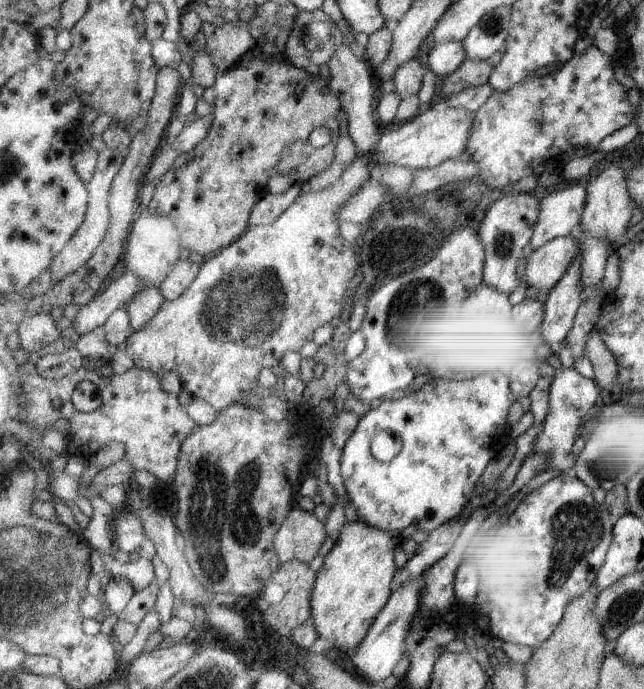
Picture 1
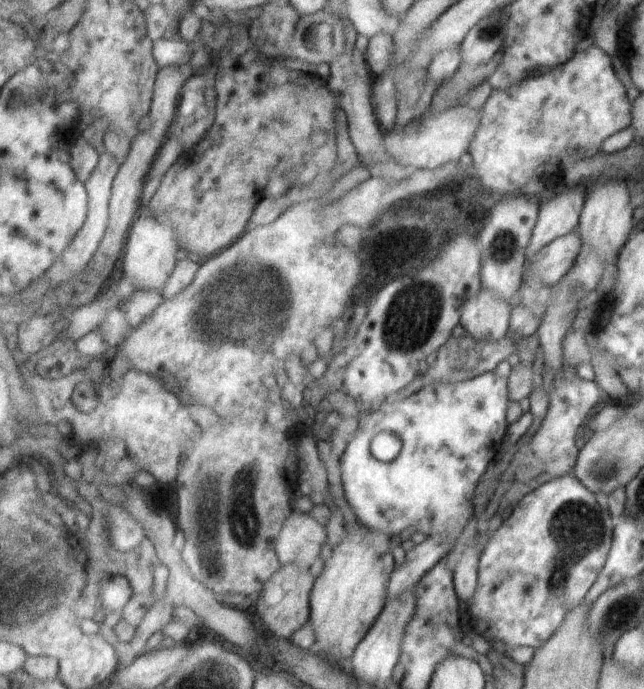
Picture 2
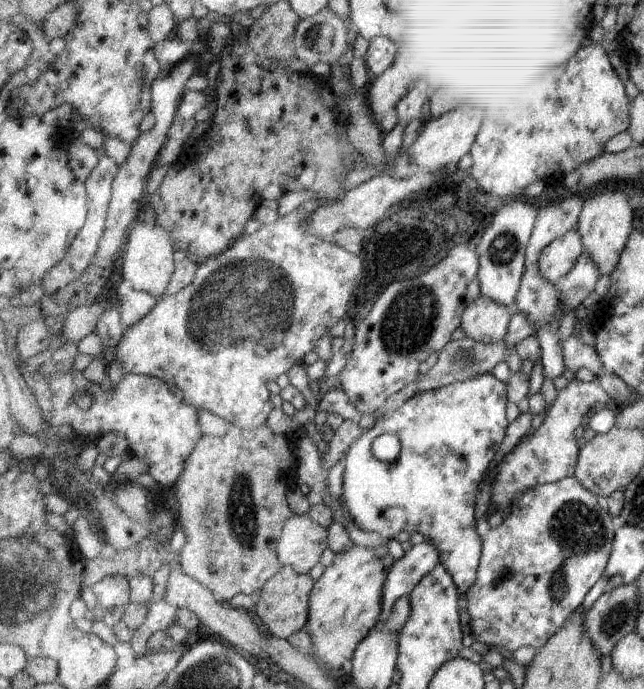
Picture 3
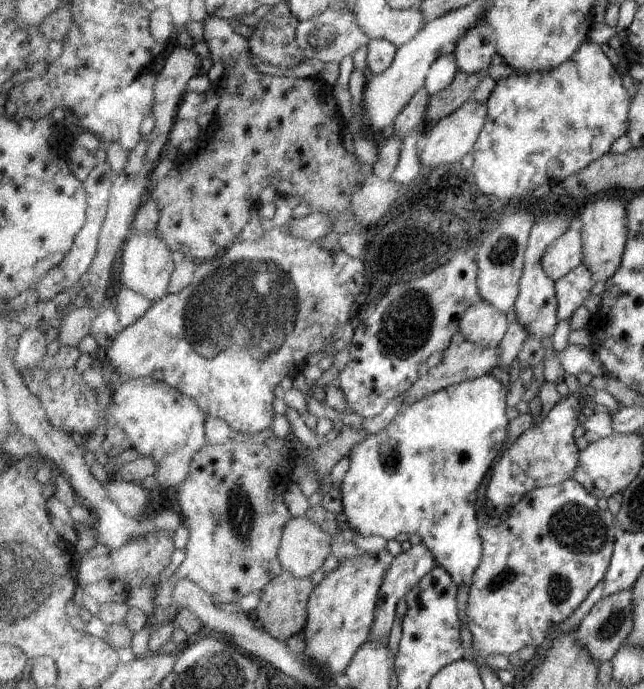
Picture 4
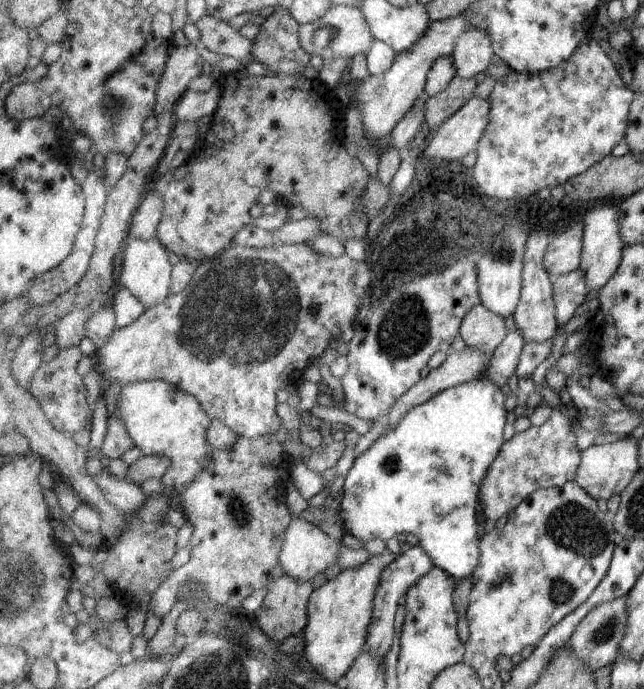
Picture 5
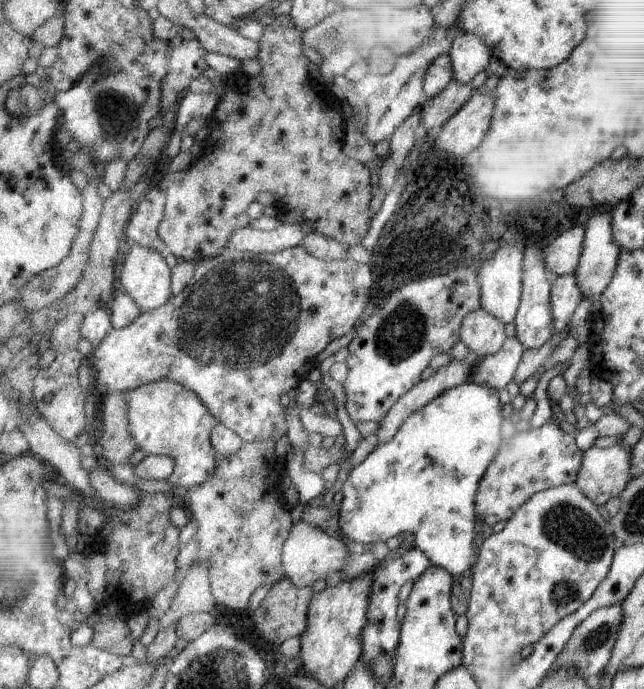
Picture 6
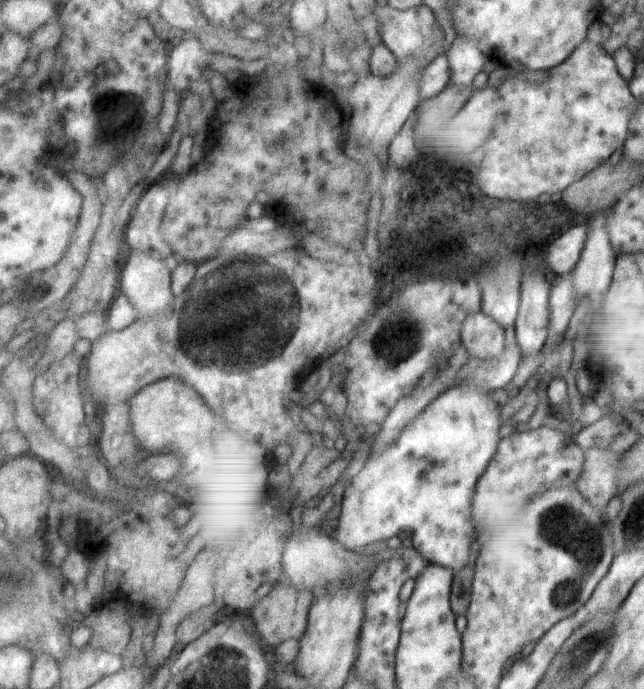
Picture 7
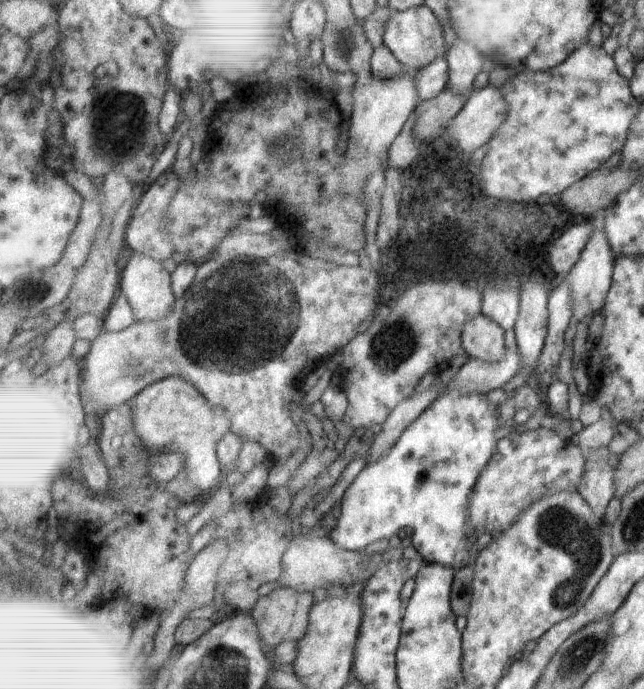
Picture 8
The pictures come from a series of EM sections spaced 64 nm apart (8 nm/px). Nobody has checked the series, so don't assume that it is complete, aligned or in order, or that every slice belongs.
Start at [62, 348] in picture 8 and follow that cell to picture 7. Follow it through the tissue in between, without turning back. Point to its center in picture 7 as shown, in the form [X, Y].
[62, 340]

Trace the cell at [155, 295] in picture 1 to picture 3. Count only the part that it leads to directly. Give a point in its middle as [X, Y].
[137, 305]

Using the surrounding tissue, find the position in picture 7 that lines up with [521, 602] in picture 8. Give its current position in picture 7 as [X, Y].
[521, 602]

